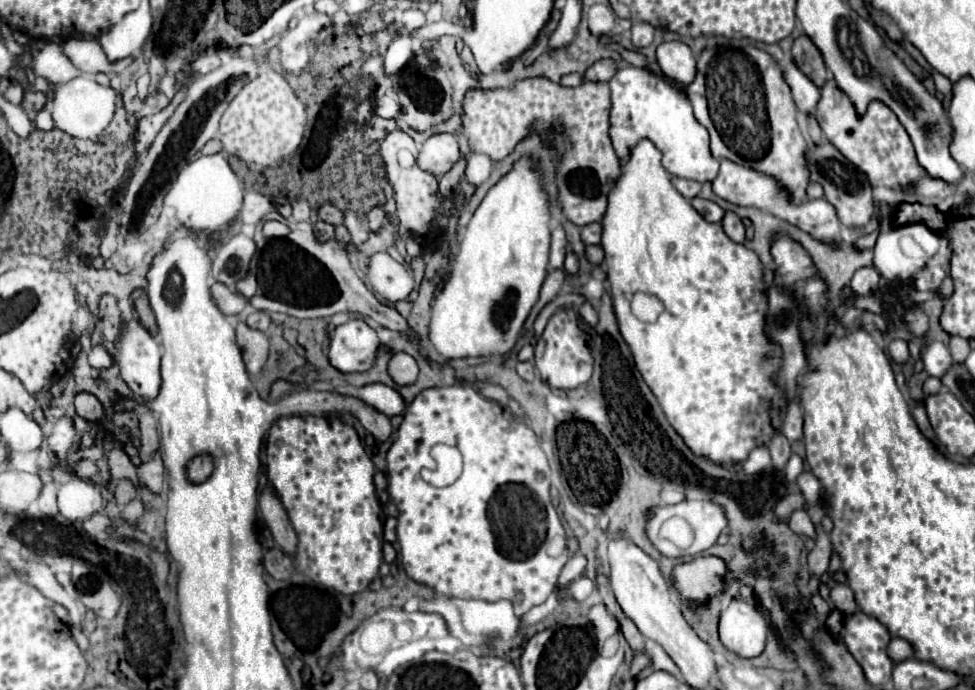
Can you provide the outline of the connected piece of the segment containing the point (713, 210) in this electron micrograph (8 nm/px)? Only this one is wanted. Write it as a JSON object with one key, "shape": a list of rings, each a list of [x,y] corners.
{"shape":[[[695,198],[691,200],[693,208],[707,220],[707,222],[721,222],[723,216],[725,216],[725,210],[719,208],[715,202],[711,200],[703,200],[703,198]]]}

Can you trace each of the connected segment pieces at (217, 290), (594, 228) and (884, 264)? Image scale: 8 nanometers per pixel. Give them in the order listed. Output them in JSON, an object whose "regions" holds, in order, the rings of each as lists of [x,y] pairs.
{"regions":[[[[213,284],[211,294],[215,296],[215,302],[219,304],[221,312],[227,314],[227,316],[241,314],[241,312],[245,310],[245,306],[249,304],[247,298],[243,298],[243,296],[237,294],[237,292],[231,292],[225,284]]],[[[599,222],[587,224],[581,230],[581,238],[583,238],[585,244],[599,244],[601,242],[601,232],[603,232],[603,226]]],[[[887,224],[877,238],[877,244],[873,248],[873,262],[881,276],[895,282],[909,280],[927,260],[931,260],[937,254],[939,248],[939,234],[929,230],[925,224],[905,224],[905,226],[891,226]]]]}

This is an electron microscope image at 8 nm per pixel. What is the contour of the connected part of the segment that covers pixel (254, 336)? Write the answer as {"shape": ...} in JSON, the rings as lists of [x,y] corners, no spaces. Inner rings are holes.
{"shape":[[[243,320],[237,324],[237,344],[243,354],[243,362],[251,376],[257,376],[267,360],[269,340],[263,332],[249,328]]]}

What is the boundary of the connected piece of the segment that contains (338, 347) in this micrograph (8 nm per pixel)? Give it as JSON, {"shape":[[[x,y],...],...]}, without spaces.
{"shape":[[[353,318],[335,328],[329,344],[329,362],[343,374],[363,372],[371,368],[377,348],[375,330],[363,318]]]}

